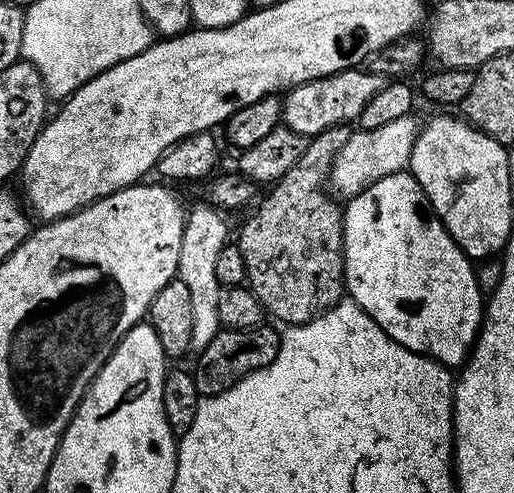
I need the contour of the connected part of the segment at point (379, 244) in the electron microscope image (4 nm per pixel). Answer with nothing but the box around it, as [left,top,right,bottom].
[342,171,486,370]

